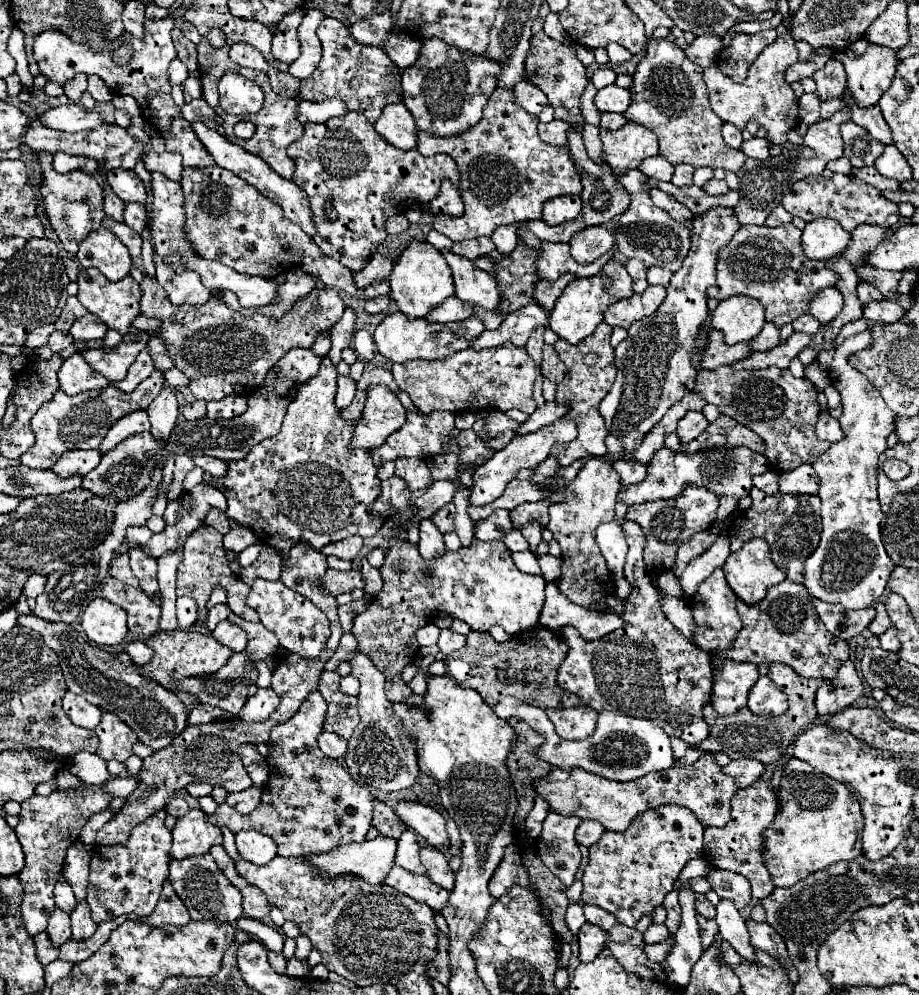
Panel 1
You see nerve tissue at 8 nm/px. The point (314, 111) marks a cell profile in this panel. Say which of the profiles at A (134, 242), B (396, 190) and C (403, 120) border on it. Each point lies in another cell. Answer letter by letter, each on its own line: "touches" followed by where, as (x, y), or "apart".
A: apart
B: touches (326, 119)
C: apart

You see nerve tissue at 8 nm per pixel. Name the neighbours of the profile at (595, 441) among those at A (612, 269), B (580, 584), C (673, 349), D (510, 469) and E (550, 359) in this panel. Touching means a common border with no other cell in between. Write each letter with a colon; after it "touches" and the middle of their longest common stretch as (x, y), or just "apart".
A: touches (583, 338)
B: touches (595, 456)
C: touches (607, 392)
D: touches (571, 440)
E: touches (562, 362)

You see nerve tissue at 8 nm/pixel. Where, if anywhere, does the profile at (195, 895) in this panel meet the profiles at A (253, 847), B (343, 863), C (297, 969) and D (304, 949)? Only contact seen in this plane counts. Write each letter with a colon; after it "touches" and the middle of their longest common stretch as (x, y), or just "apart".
A: apart
B: apart
C: apart
D: apart

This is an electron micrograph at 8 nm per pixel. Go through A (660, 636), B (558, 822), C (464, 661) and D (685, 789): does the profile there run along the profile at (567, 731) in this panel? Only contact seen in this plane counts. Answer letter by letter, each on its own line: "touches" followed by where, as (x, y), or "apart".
A: touches (590, 706)
B: apart
C: touches (564, 707)
D: apart

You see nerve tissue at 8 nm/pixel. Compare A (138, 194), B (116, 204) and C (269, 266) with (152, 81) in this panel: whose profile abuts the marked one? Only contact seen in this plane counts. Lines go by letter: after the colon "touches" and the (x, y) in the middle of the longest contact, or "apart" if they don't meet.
A: apart
B: apart
C: touches (199, 167)

